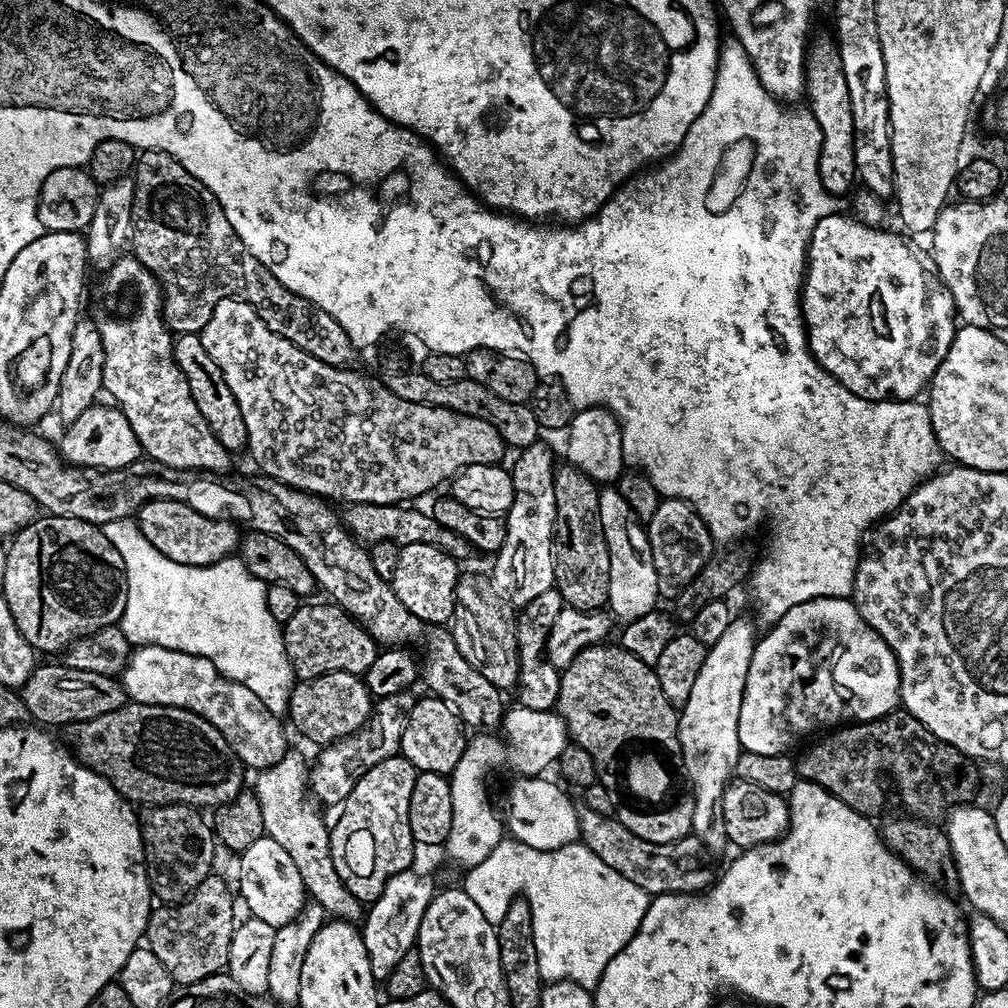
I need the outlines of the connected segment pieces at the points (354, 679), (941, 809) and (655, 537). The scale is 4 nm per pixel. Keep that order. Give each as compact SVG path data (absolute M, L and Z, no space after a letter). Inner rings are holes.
M327 672L315 676L313 680L300 682L292 689L292 697L288 703L287 715L292 716L292 724L308 740L313 740L316 746L335 744L344 736L349 736L368 723L374 707L374 697L368 692L363 679L354 672Z
M897 710L877 720L853 722L820 738L795 761L799 779L822 786L863 816L882 811L888 788L895 784L904 803L903 811L922 821L939 821L956 805L967 805L977 799L973 765L957 748L934 738L909 712Z
M661 499L654 518L646 522L650 554L654 558L654 574L658 574L661 597L673 598L702 570L714 552L714 541L702 518L685 500Z

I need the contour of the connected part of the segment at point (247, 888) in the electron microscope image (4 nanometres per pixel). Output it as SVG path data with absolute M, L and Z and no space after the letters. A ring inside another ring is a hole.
M267 834L258 838L256 842L251 843L248 849L239 853L240 860L240 892L238 888L238 896L244 899L244 904L249 908L251 915L262 922L269 923L274 929L281 928L283 924L289 924L296 919L297 914L302 911L306 903L306 893L304 883L302 882L302 874L298 874L298 866L294 866L290 854L286 854L286 850L282 850L282 846L278 846L278 842L274 842L274 838L270 838Z

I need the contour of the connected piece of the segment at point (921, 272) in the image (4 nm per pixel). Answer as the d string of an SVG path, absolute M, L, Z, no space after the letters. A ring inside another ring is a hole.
M835 214L822 218L818 226L814 226L812 237L808 243L808 262L804 287L802 289L802 311L804 323L808 329L808 349L812 351L813 358L829 372L834 379L842 382L846 390L863 400L915 400L927 389L932 382L932 375L942 366L942 358L946 358L946 350L950 350L950 342L954 342L958 327L956 303L948 293L944 281L931 267L924 265L924 260L903 240L892 232L883 232L883 227L872 227L851 215Z

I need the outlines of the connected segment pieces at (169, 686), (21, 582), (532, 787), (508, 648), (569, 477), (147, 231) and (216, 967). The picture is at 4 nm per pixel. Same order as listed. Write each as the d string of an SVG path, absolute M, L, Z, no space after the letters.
M142 644L133 649L120 681L125 695L133 703L174 706L206 718L206 722L210 722L210 726L214 726L214 730L218 730L218 734L230 742L236 757L249 769L268 768L289 751L290 744L284 737L284 728L276 721L279 719L267 712L260 705L258 697L250 694L244 684L223 676L214 662L206 658L153 644Z
M41 515L11 537L8 557L4 560L4 592L2 598L10 606L10 614L26 642L37 653L56 652L78 638L89 636L100 628L111 628L126 610L128 583L124 577L122 554L114 550L103 527L82 522L78 518Z
M520 778L512 788L512 797L508 800L508 820L506 816L506 828L511 839L522 842L534 850L549 852L558 850L567 844L575 844L580 840L580 813L577 805L572 805L572 800L556 784L544 780L548 778Z
M461 575L456 581L456 609L450 621L450 631L458 646L458 654L501 690L515 689L520 673L520 653L516 650L516 629L513 621L503 612L501 601L487 583L476 576Z
M569 464L559 465L554 473L554 498L556 498L556 514L553 542L554 586L567 607L595 612L607 605L609 594L609 548L602 533L601 515L598 514L599 487L585 472Z
M149 148L141 151L136 157L134 169L136 189L134 190L134 210L132 211L132 235L130 237L130 248L136 259L156 275L160 284L166 284L164 293L164 322L173 333L183 334L185 332L199 333L205 326L212 313L212 307L220 300L228 296L234 296L237 300L245 300L252 305L252 309L259 314L262 322L274 330L282 338L294 342L306 354L318 358L335 368L347 368L353 363L352 359L358 356L357 349L352 347L350 338L326 310L314 306L306 298L294 294L258 258L246 250L242 238L230 226L218 198L205 184L198 182L186 166L182 166L173 156L160 152L157 148Z
M213 874L205 878L181 904L153 907L148 919L146 946L156 955L158 962L166 966L170 978L177 985L197 984L200 980L223 973L227 969L232 933L238 925L236 908L232 905L232 896L234 900L233 889L232 892L228 889L227 882L219 874Z

